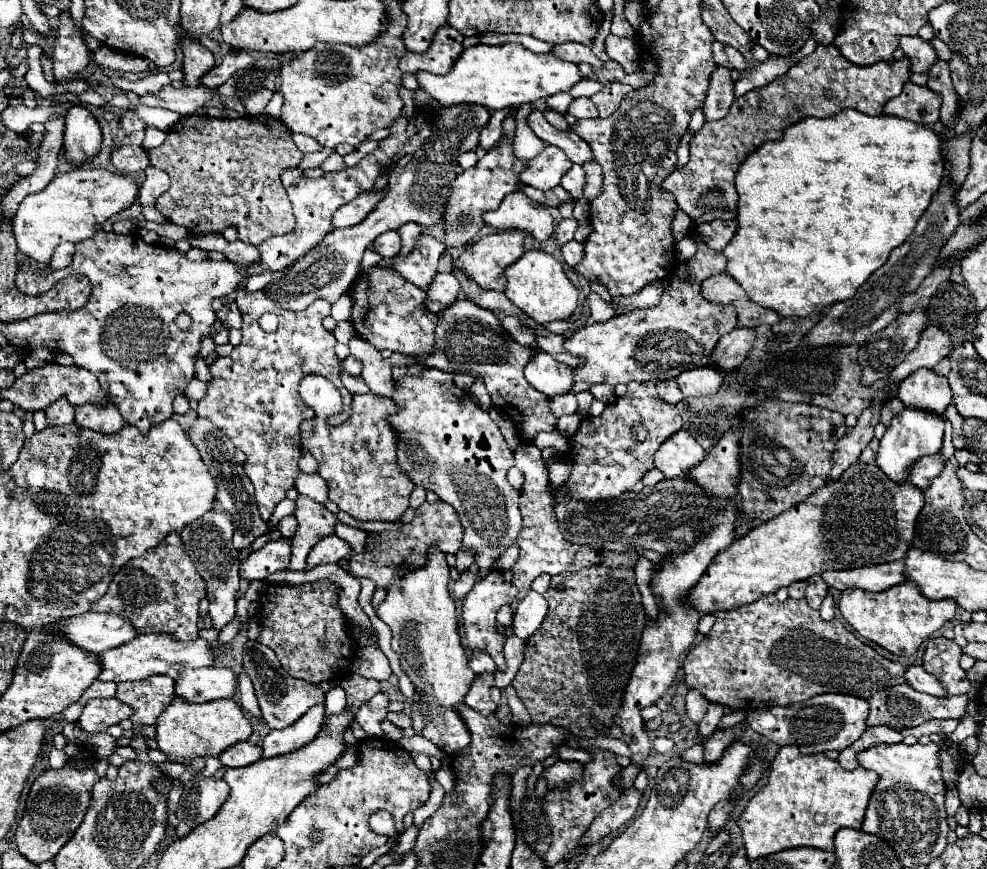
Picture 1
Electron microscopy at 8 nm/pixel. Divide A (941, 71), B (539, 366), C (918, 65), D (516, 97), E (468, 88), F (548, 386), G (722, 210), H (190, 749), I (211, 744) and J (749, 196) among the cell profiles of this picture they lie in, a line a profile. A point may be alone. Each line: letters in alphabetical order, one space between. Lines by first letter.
A
B F
C
D E
G
H I
J

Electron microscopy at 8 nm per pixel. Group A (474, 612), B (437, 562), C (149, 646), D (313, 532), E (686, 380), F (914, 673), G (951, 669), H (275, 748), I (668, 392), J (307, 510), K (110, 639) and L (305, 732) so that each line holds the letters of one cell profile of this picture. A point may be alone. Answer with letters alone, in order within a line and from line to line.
A
B
C
D J
E
F
G
H L
I
K

